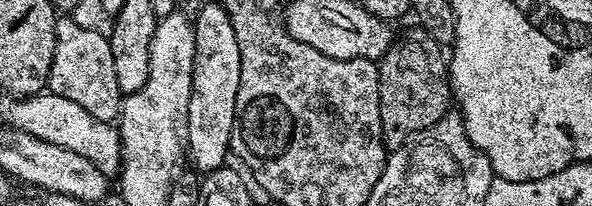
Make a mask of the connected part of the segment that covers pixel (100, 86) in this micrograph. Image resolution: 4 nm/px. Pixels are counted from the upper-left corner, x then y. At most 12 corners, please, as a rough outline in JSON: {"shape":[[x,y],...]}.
{"shape":[[56,18],[46,90],[118,120],[110,38]]}

